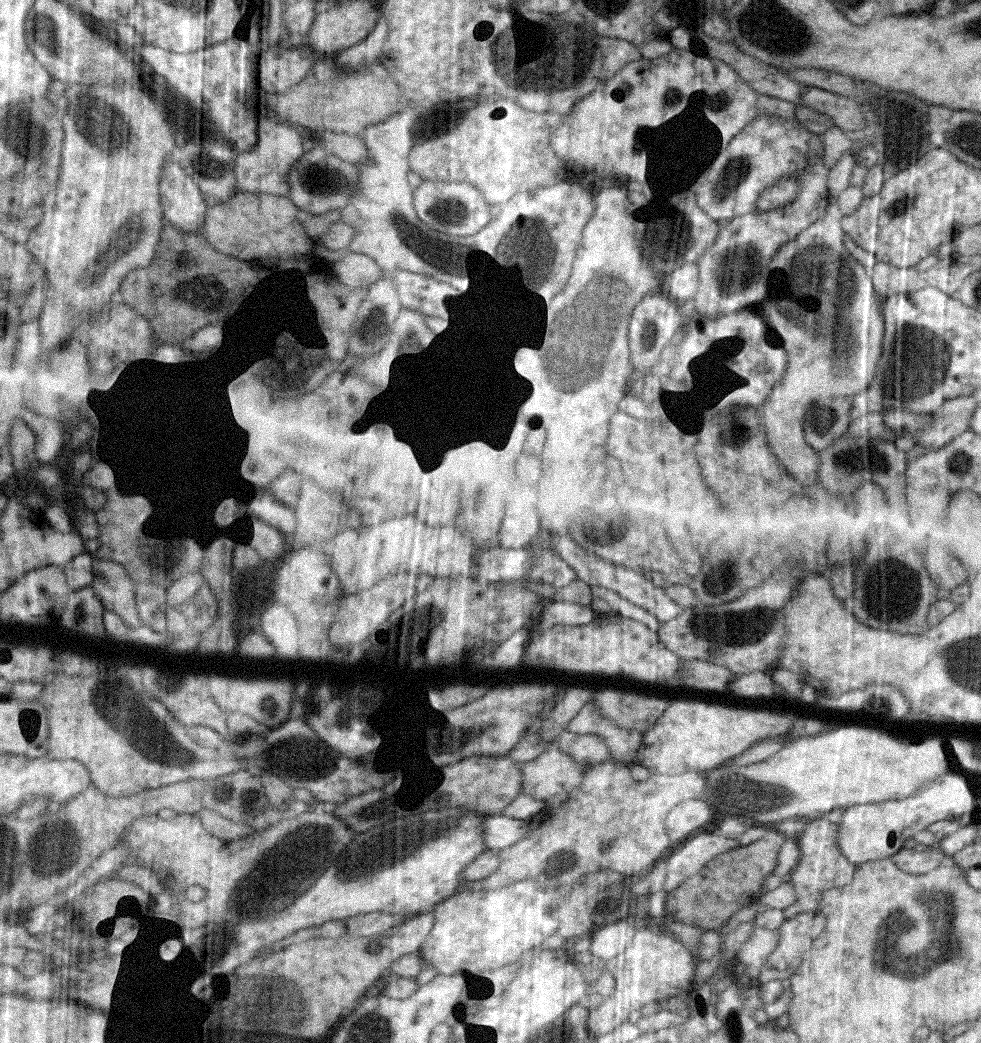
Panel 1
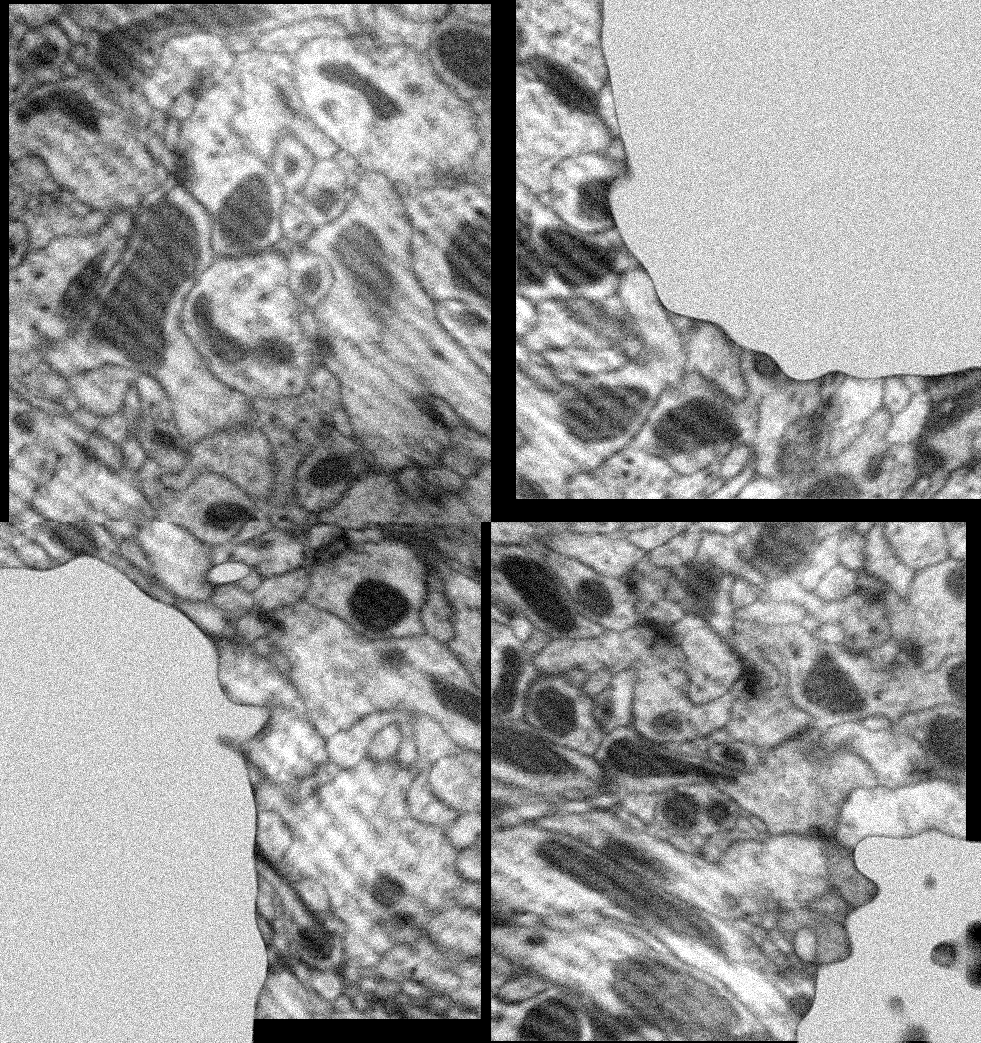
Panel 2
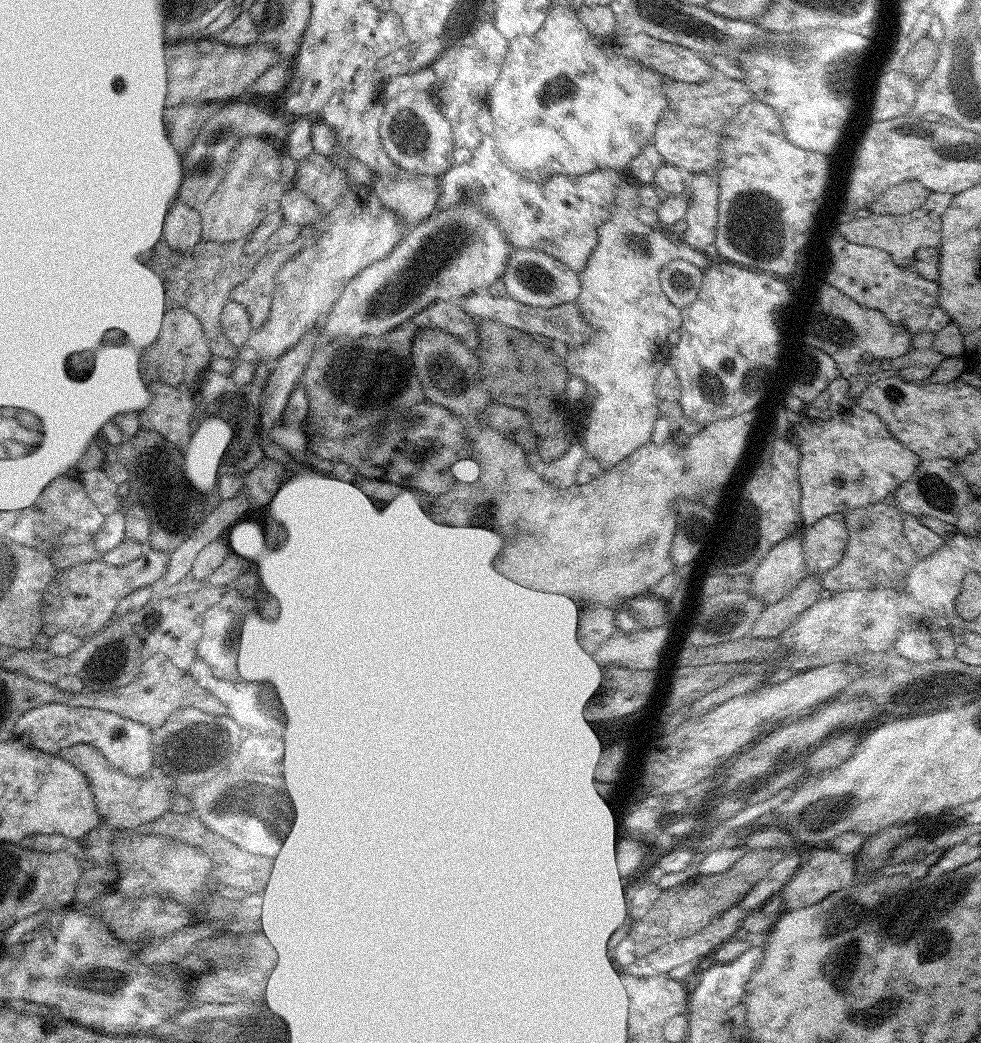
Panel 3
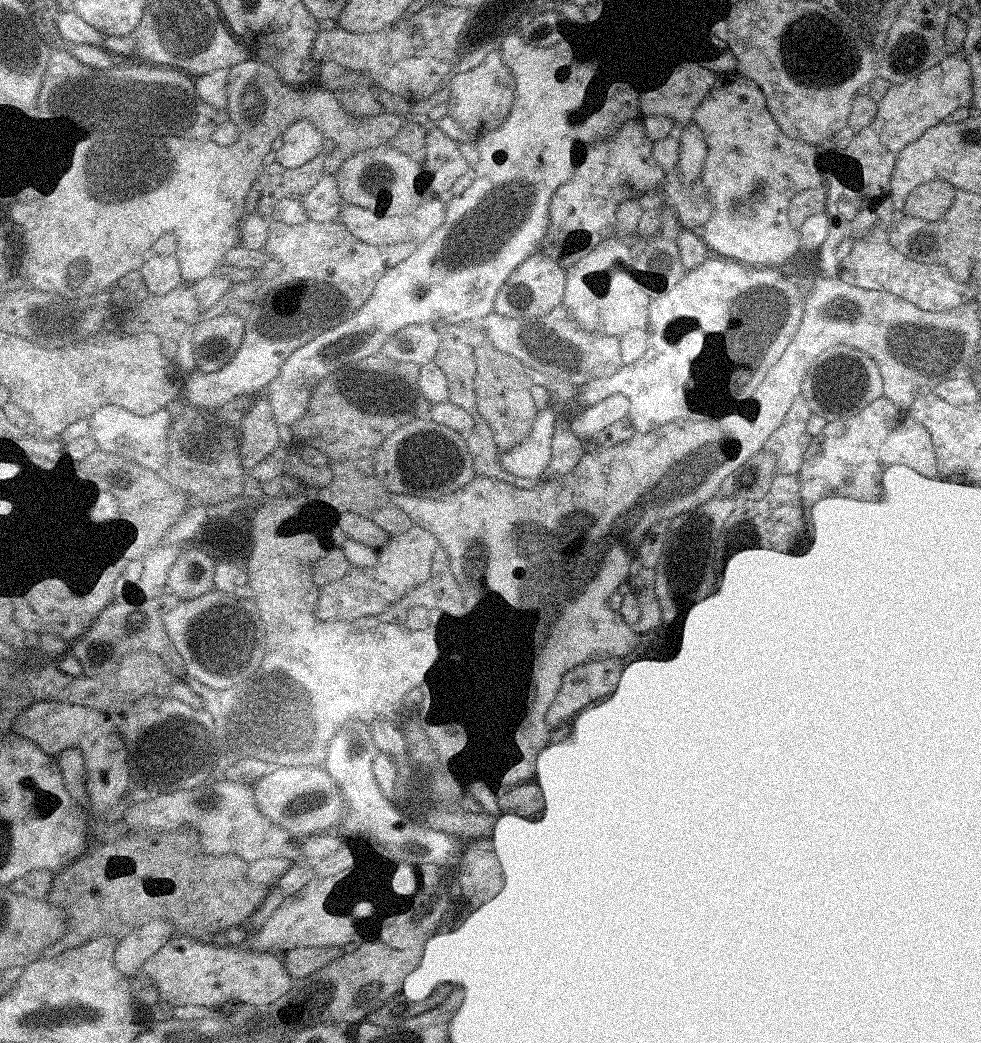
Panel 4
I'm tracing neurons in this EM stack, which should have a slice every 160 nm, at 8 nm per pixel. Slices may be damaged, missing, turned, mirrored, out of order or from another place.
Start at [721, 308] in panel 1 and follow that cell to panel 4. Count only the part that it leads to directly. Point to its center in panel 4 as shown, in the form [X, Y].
[751, 167]

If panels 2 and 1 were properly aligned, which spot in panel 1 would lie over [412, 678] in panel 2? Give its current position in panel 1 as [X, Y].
[550, 697]

